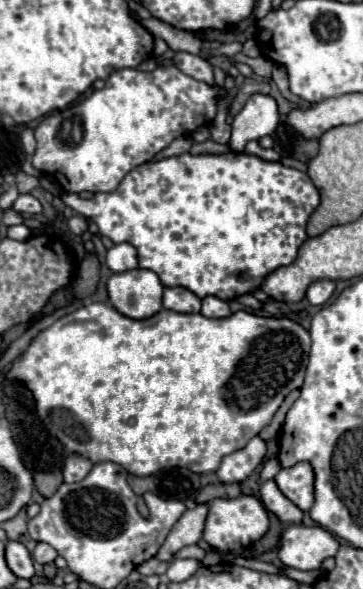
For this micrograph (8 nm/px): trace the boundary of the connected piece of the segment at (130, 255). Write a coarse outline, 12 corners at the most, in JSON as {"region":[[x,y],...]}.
{"region":[[117,244],[107,252],[111,272],[137,268],[131,244]]}

